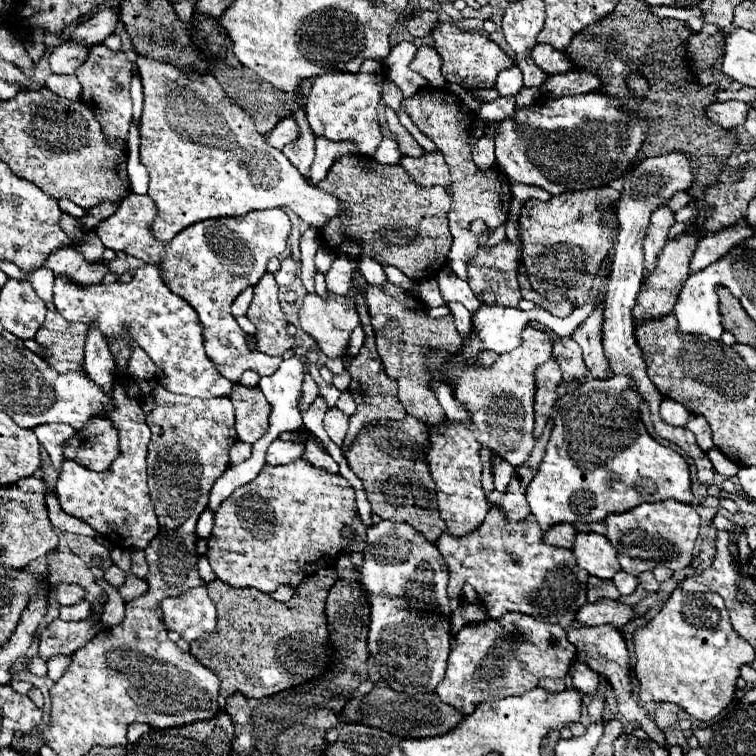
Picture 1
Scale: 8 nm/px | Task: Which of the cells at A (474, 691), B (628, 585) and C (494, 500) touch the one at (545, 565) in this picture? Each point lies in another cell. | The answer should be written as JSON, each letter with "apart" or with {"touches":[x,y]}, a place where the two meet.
{"A":{"touches":[539,619]},"B":"apart","C":{"touches":[506,519]}}

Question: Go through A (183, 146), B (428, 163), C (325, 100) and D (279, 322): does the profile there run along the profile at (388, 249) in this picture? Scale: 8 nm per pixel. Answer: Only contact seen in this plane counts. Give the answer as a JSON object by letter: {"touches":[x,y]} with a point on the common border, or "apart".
{"A":{"touches":[336,198]},"B":{"touches":[417,182]},"C":{"touches":[365,155]},"D":"apart"}

